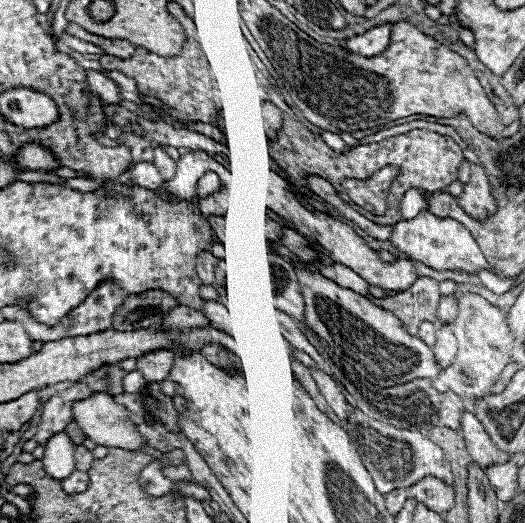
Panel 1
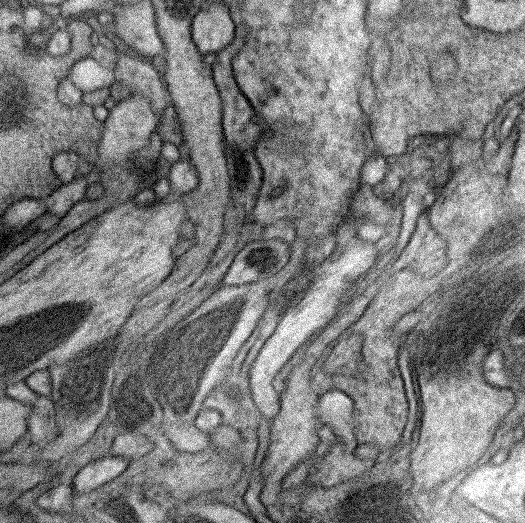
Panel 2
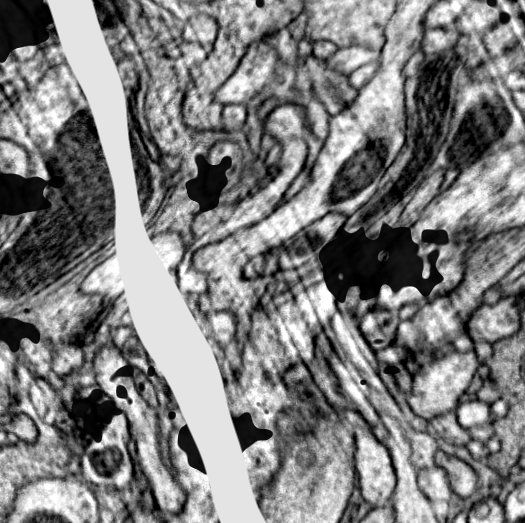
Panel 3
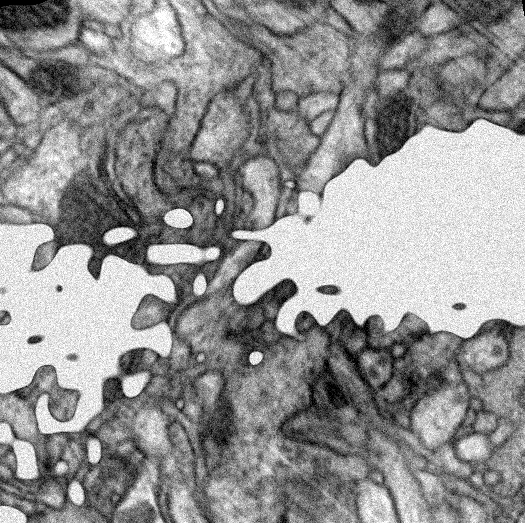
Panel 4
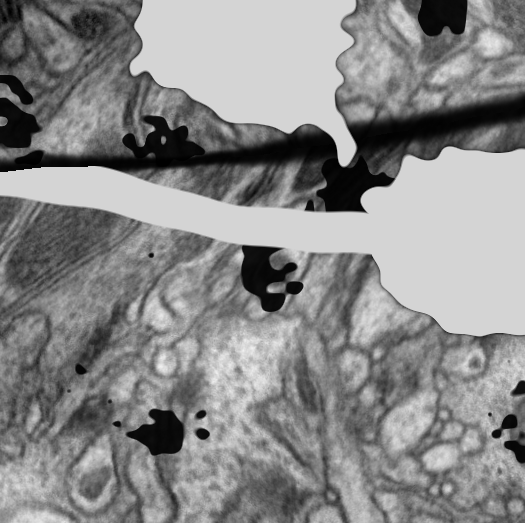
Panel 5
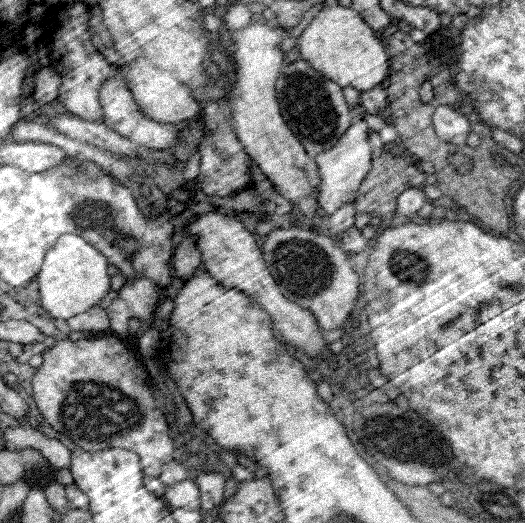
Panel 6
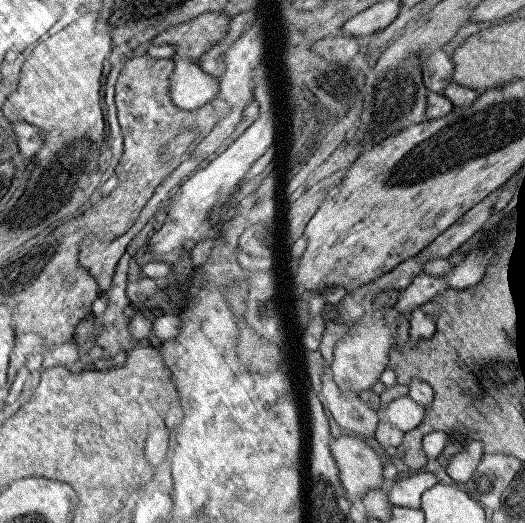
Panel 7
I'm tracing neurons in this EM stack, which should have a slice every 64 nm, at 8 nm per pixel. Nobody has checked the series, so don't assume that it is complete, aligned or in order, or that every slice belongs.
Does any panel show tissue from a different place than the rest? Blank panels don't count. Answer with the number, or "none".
6

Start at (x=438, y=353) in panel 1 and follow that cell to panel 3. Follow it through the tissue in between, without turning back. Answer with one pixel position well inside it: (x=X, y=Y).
(x=345, y=61)

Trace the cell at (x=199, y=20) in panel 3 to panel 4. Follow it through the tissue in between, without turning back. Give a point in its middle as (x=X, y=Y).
(x=165, y=93)

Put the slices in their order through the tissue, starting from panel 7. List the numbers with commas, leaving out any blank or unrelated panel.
7, 2, 1, 5, 4, 3

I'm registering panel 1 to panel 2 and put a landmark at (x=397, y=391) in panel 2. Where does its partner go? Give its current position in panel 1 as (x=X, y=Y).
(x=399, y=142)

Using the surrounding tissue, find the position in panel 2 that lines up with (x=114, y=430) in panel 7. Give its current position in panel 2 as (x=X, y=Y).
(x=419, y=74)

